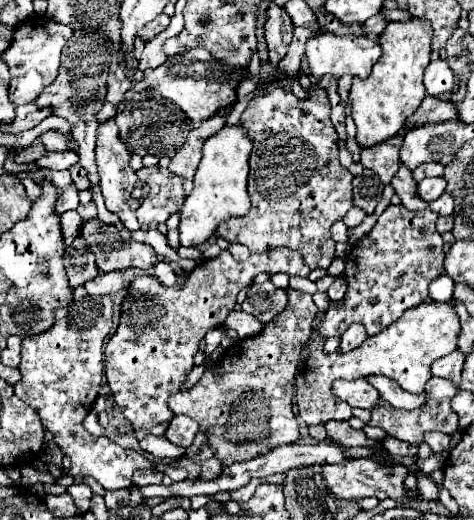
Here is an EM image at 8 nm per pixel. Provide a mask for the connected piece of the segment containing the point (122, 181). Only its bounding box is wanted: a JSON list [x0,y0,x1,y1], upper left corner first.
[96,120,140,230]

